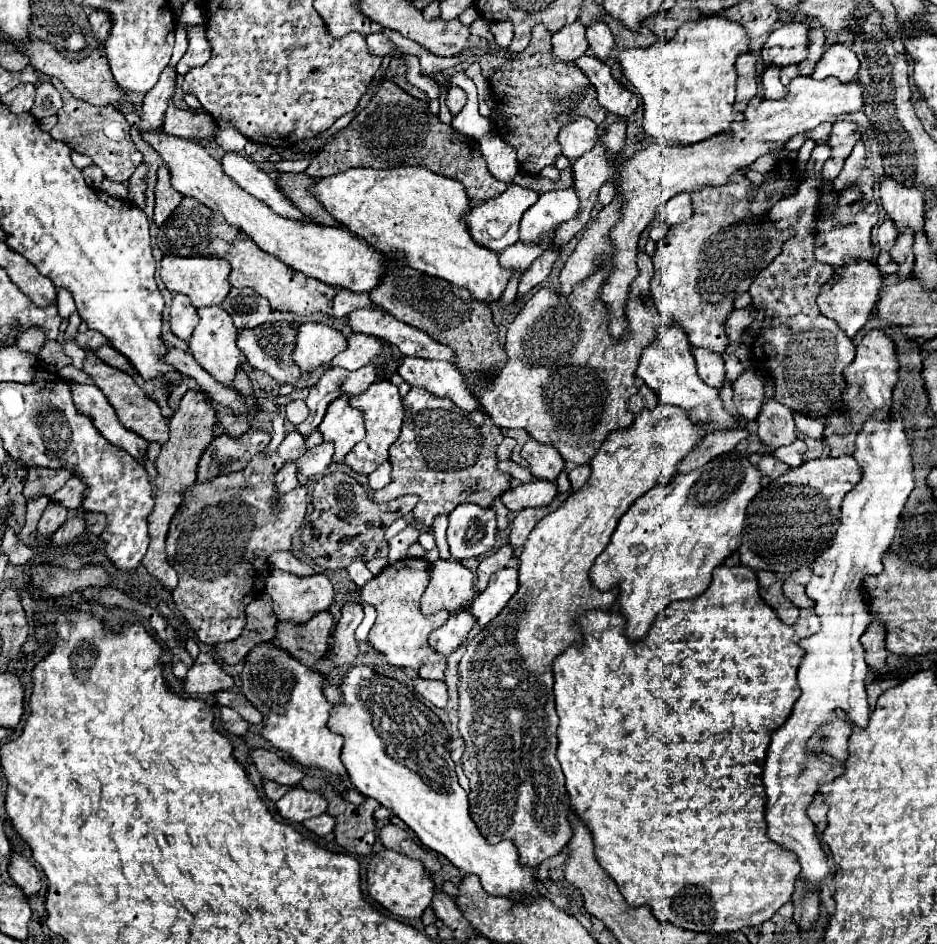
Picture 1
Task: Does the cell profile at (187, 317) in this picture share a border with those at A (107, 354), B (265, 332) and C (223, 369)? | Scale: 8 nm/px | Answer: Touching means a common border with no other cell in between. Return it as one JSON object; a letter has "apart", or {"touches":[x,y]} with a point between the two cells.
{"A":"apart","B":"apart","C":{"touches":[196,325]}}

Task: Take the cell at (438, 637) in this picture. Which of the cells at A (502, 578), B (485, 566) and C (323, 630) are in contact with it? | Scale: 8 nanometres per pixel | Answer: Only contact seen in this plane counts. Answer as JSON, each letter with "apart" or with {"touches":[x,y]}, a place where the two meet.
{"A":{"touches":[472,615]},"B":"apart","C":"apart"}

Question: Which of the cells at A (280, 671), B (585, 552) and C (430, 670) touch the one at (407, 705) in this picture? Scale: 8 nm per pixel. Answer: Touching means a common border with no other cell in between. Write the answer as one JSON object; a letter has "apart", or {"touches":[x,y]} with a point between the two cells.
{"A":{"touches":[341,748]},"B":{"touches":[497,842]},"C":"apart"}

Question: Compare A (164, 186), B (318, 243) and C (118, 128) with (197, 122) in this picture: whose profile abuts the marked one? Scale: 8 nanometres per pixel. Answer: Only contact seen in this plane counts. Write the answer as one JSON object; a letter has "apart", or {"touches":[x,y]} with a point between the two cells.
{"A":"apart","B":{"touches":[181,137]},"C":"apart"}

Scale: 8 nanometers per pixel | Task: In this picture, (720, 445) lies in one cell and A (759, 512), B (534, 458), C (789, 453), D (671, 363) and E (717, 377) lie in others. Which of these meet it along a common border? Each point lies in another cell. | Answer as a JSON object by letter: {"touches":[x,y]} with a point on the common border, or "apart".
{"A":"apart","B":"apart","C":"apart","D":{"touches":[727,429]},"E":"apart"}

